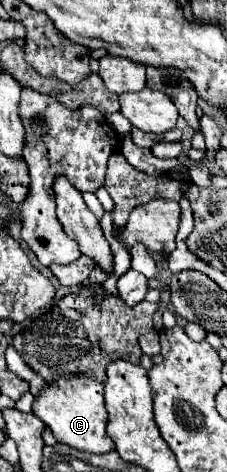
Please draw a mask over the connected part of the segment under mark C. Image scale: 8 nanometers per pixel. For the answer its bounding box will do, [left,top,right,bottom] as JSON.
[32,376,114,454]

